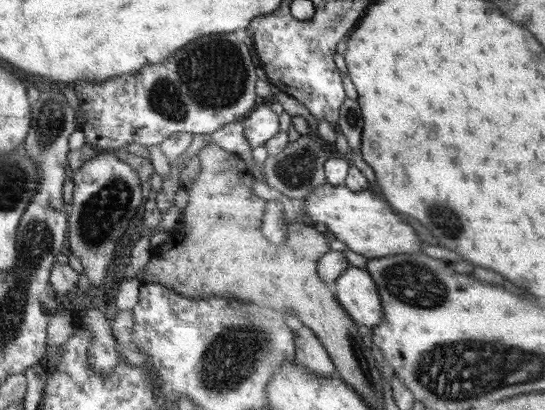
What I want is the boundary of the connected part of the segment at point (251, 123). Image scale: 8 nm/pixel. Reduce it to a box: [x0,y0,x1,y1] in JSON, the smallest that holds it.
[242,103,279,149]

